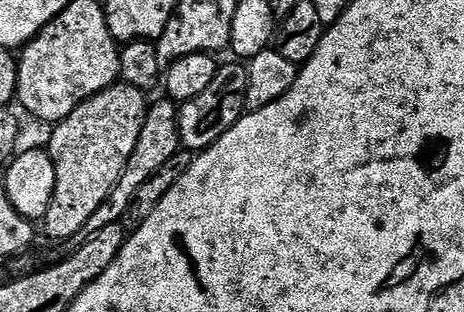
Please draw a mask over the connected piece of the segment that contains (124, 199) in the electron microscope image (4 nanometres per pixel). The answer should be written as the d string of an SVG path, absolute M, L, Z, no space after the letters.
M168 98L160 99L154 104L152 101L148 105L143 130L139 130L139 142L135 142L135 154L131 154L125 173L118 178L113 193L101 203L99 210L95 210L95 214L91 214L91 218L87 218L87 226L84 231L86 237L103 230L103 226L111 226L124 221L127 206L131 202L131 198L135 198L135 190L139 190L139 186L143 186L143 182L147 182L147 178L151 178L160 168L167 166L167 162L171 162L171 158L175 158L178 152L182 151L183 145L177 121L178 105Z

